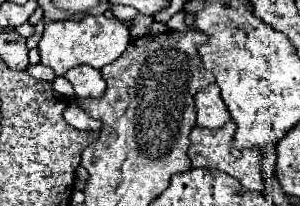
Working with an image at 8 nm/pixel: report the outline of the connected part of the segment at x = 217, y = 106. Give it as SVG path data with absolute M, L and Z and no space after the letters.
M208 85L202 87L196 95L196 117L198 117L198 125L200 127L208 127L208 129L218 129L224 123L230 121L230 113L220 97L220 89L218 85Z

